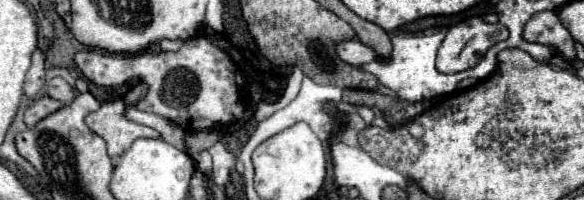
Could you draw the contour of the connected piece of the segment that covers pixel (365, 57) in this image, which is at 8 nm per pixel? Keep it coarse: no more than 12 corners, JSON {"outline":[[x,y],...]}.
{"outline":[[357,38],[339,42],[337,56],[351,66],[375,60]]}

